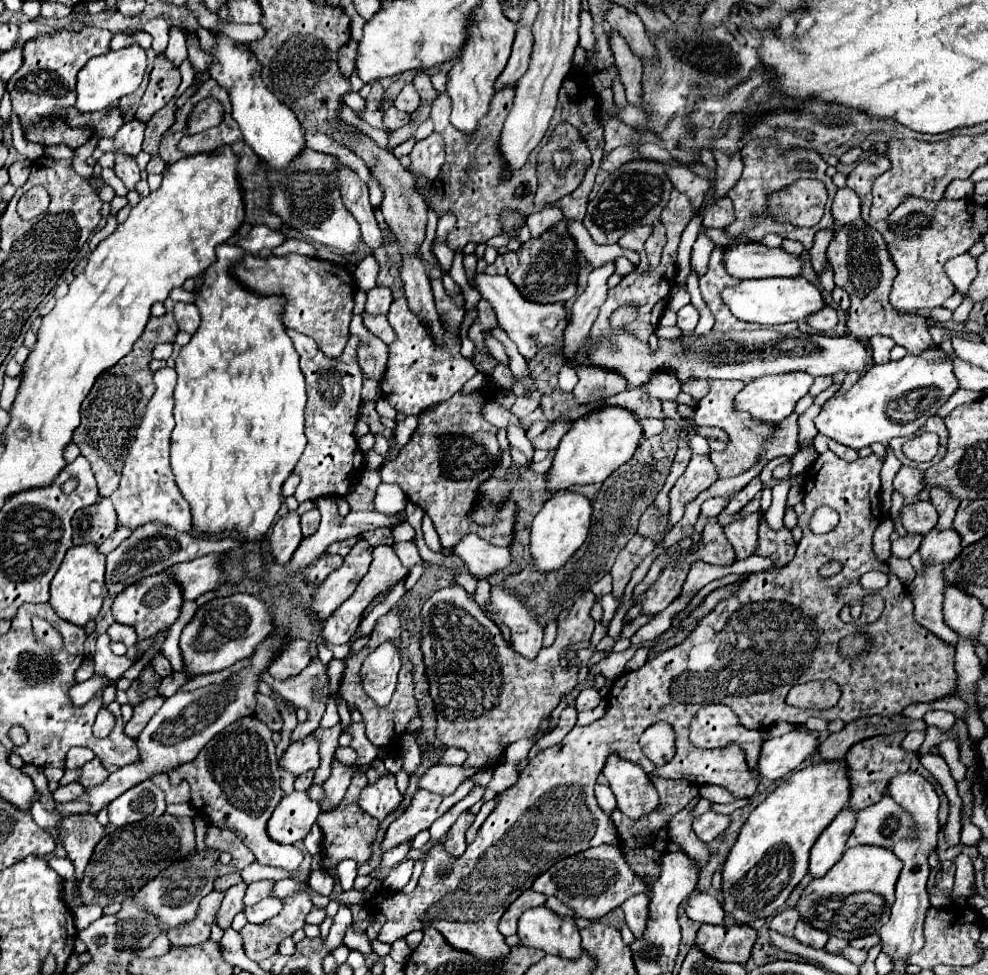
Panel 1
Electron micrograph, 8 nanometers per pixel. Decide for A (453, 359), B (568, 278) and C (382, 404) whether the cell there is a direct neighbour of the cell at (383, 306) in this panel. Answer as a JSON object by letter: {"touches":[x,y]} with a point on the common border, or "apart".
{"A":{"touches":[389,307]},"B":"apart","C":"apart"}

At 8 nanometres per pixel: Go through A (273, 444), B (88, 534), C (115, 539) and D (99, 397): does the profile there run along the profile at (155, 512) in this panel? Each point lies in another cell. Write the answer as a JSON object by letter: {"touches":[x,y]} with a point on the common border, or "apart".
{"A":{"touches":[169,452]},"B":{"touches":[114,509]},"C":{"touches":[125,526]},"D":{"touches":[135,433]}}

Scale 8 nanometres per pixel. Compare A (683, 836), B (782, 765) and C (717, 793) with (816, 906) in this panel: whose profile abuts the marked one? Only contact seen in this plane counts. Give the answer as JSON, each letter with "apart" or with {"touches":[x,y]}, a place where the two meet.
{"A":"apart","B":"apart","C":"apart"}

